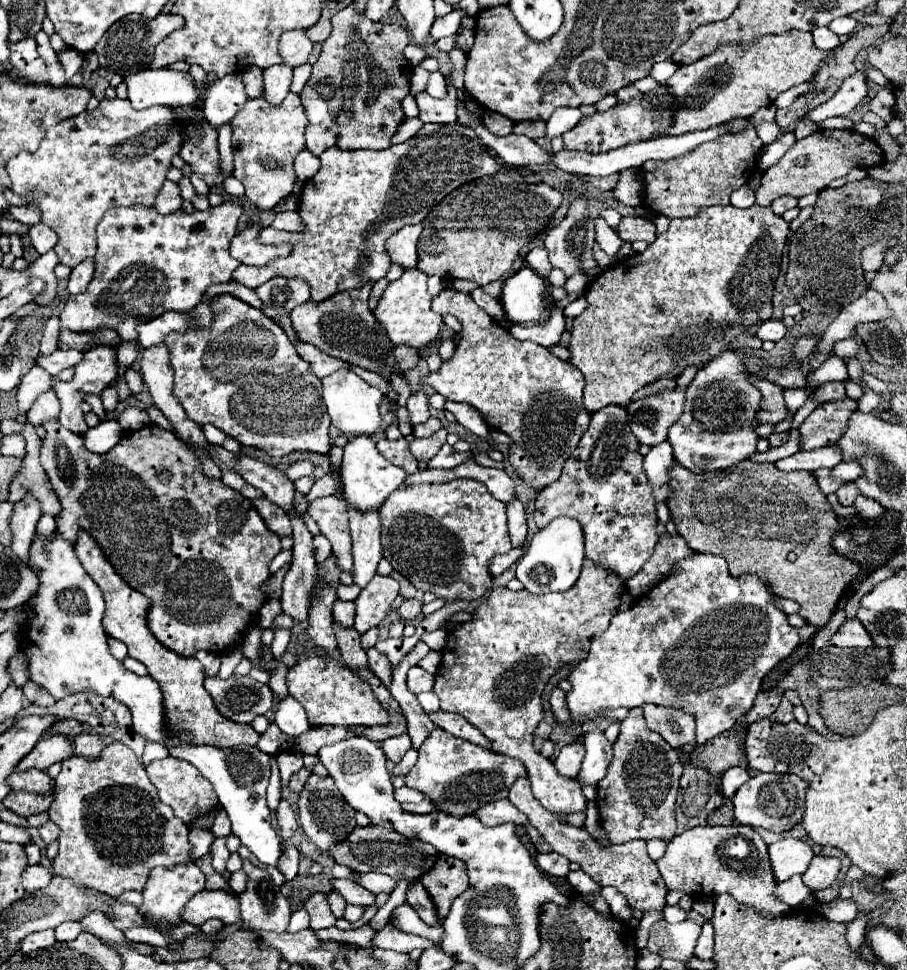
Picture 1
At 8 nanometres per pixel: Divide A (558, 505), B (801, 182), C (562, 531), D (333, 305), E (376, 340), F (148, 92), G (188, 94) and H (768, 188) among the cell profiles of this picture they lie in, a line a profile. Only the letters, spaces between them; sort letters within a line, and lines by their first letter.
A
B H
C
D E
F G

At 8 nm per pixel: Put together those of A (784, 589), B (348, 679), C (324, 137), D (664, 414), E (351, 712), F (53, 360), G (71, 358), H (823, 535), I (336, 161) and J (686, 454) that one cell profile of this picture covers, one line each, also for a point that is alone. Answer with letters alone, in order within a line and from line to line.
A H
B E
C
D
F G
I
J

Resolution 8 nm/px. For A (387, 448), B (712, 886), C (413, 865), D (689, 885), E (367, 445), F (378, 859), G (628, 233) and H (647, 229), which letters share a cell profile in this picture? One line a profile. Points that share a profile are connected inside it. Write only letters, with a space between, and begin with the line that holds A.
A
B D
C F
E
G H

